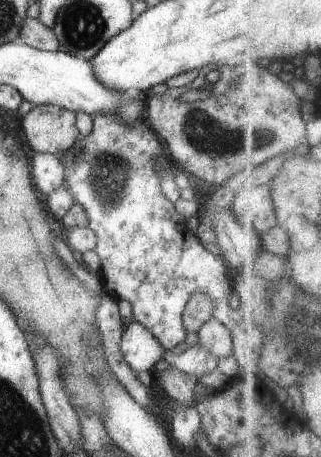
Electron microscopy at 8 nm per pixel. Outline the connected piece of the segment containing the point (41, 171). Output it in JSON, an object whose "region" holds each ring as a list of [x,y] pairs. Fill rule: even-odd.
{"region":[[[35,153],[31,161],[31,179],[39,195],[47,196],[66,185],[64,164],[56,155]]]}

